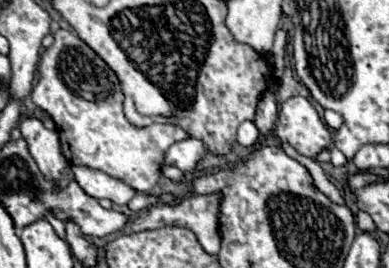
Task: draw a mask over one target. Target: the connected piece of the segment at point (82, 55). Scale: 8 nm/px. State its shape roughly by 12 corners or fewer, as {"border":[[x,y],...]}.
{"border":[[58,29],[30,97],[64,157],[150,193],[188,135],[132,127],[114,71]]}

